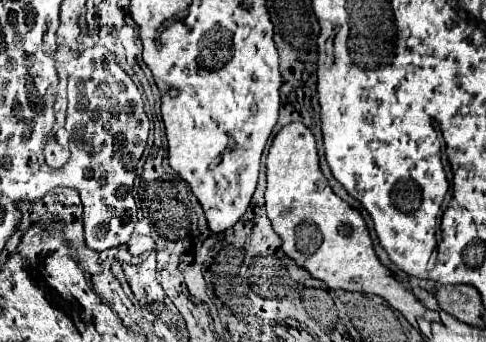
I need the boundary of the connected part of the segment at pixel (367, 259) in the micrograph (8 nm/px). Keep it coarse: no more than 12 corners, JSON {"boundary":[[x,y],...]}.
{"boundary":[[302,123],[274,137],[266,211],[284,253],[328,287],[402,281],[332,193]]}

